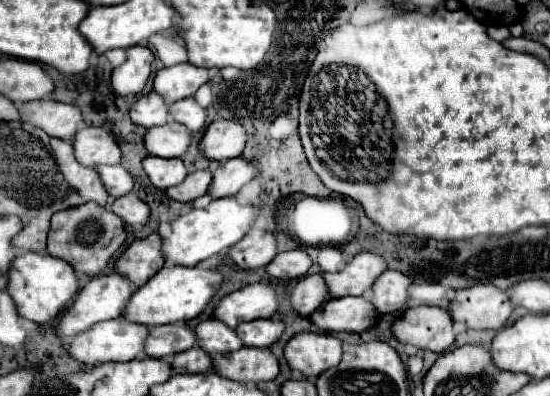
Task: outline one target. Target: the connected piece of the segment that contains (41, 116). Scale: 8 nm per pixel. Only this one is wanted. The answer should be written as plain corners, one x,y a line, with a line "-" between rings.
41,99
35,103
19,105
21,121
31,123
51,137
73,141
75,131
83,127
83,113
77,105
67,105
53,99

